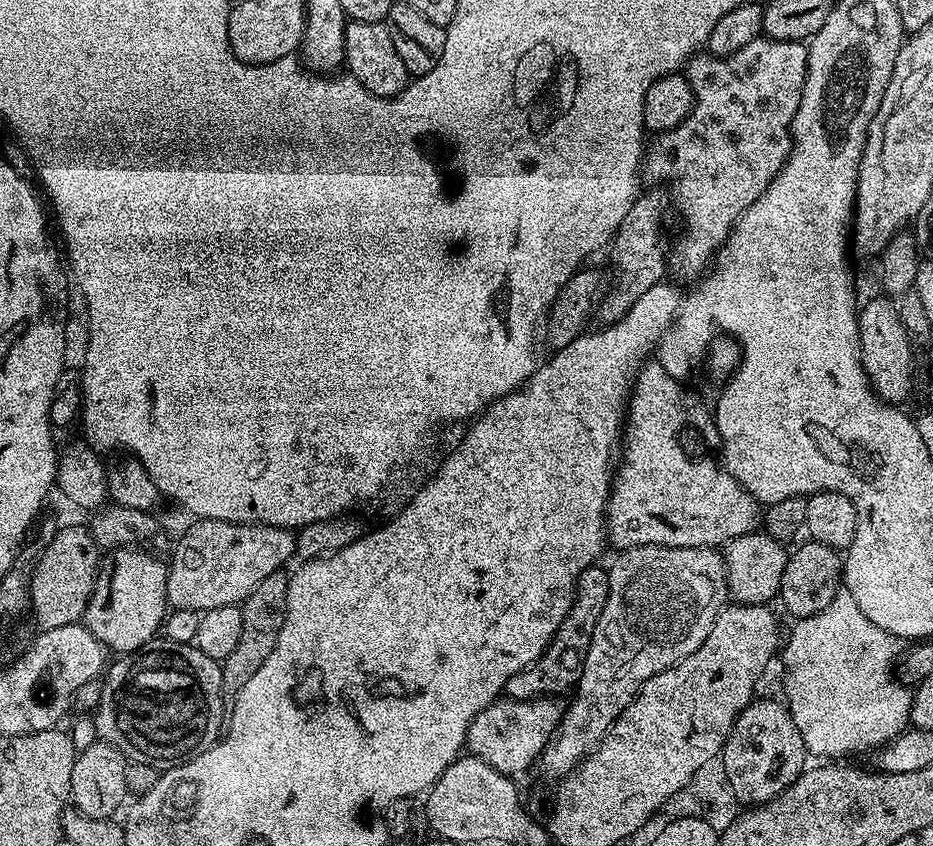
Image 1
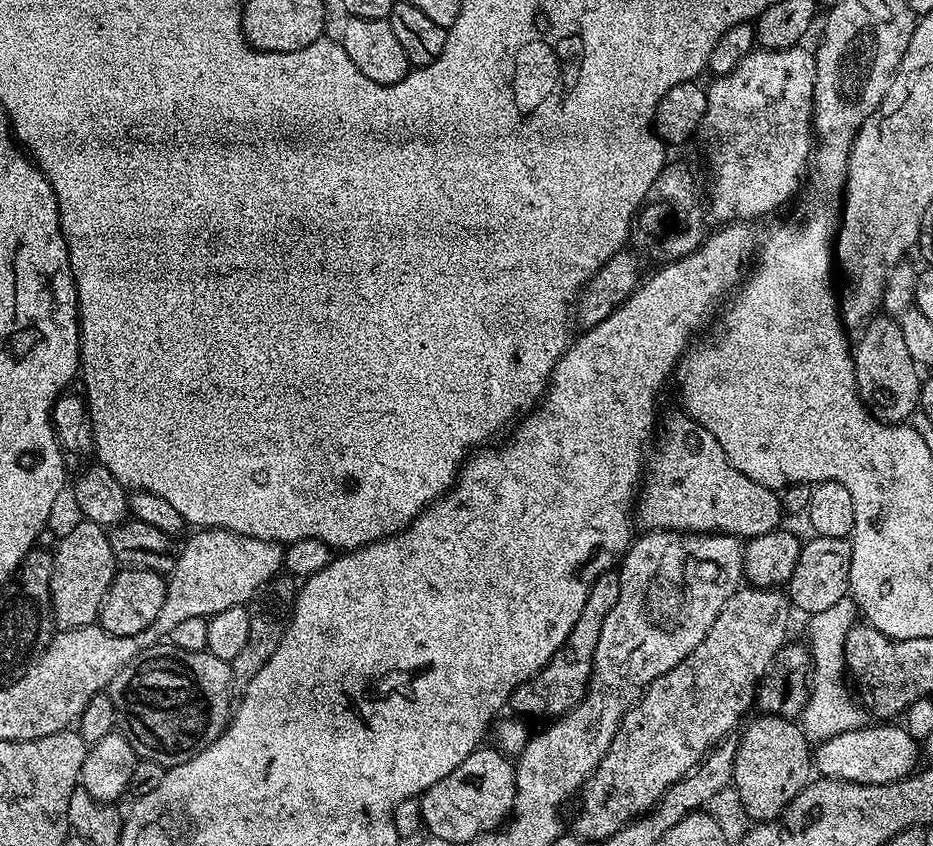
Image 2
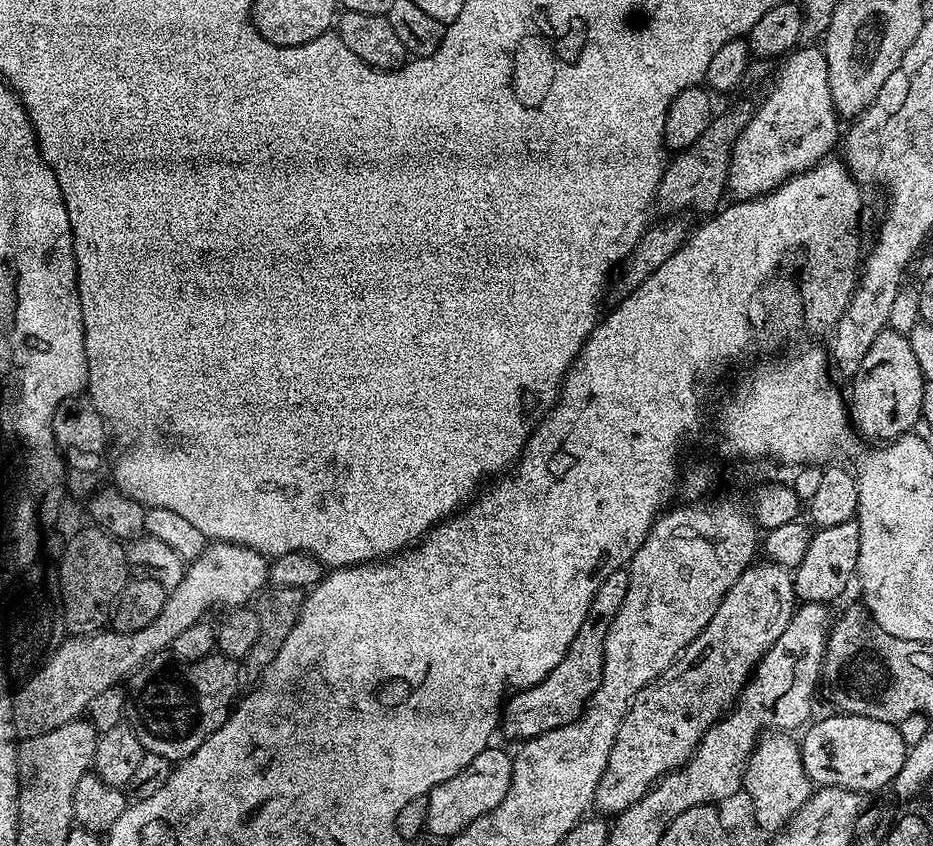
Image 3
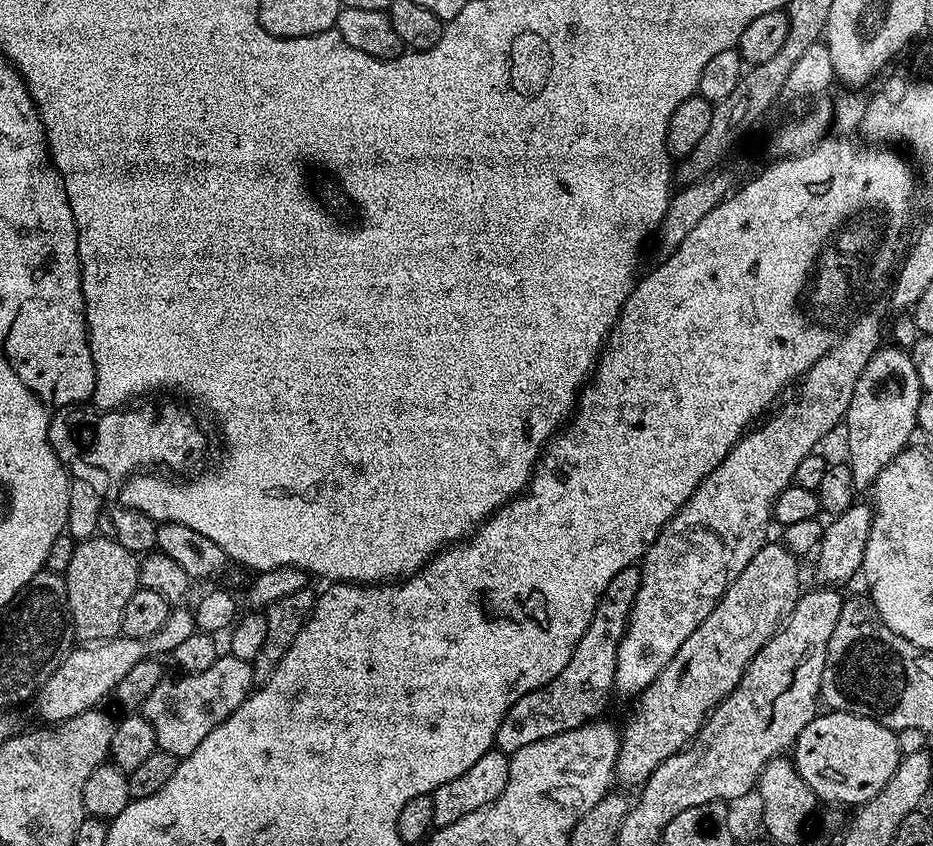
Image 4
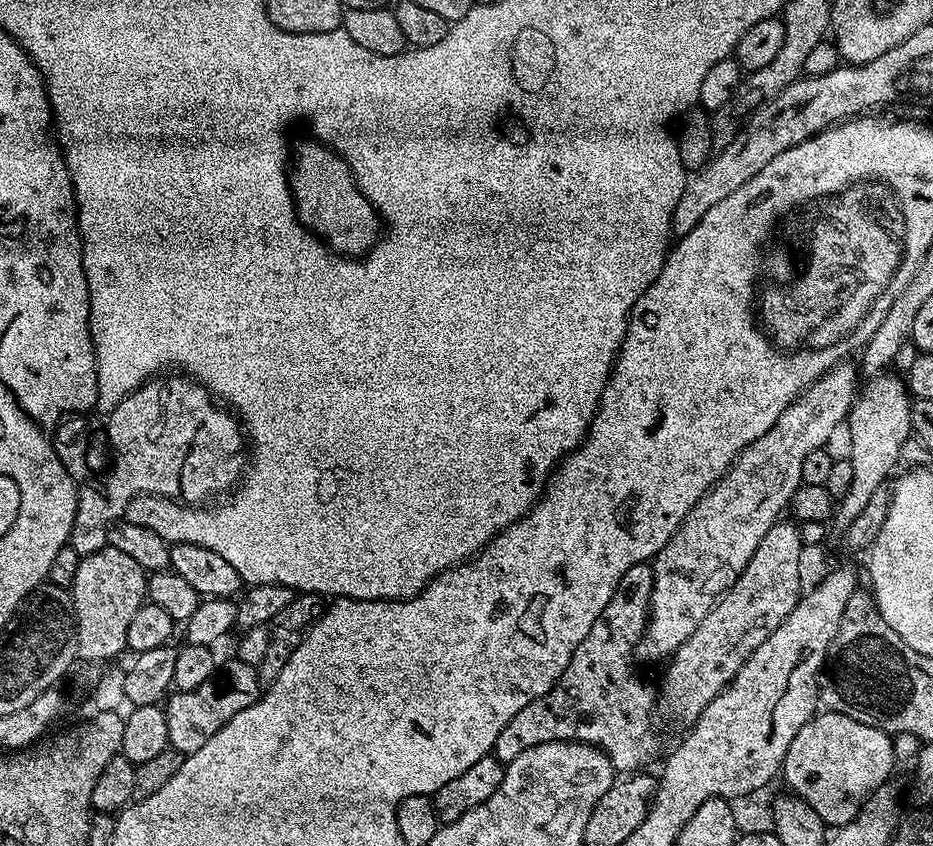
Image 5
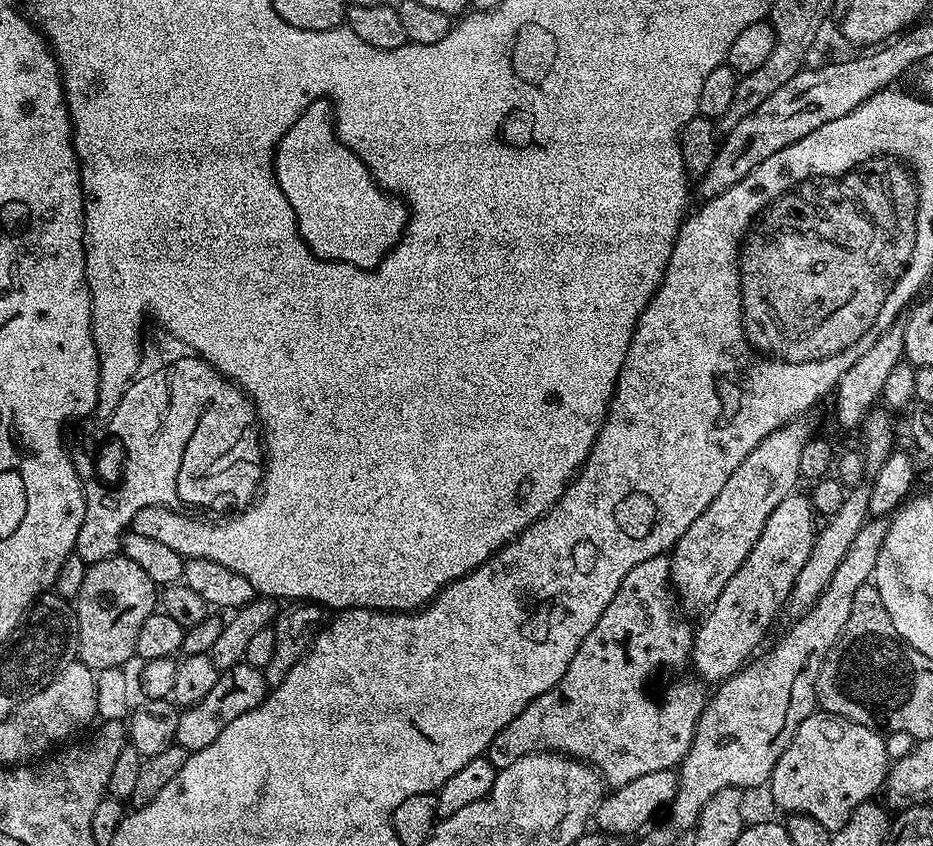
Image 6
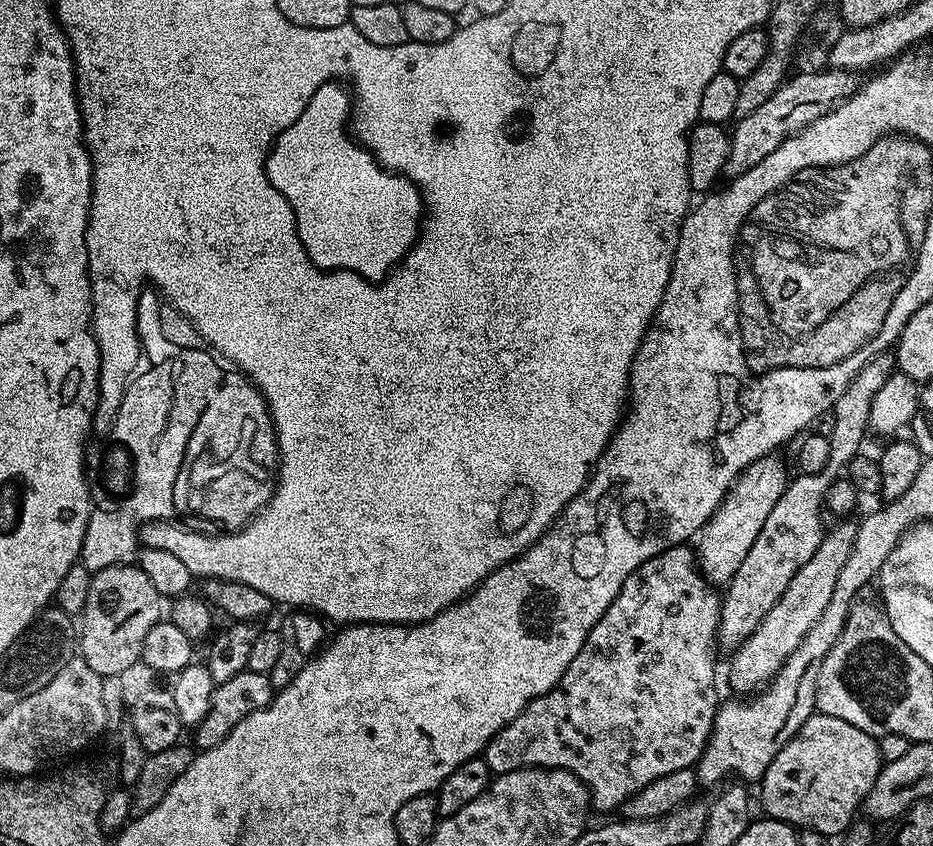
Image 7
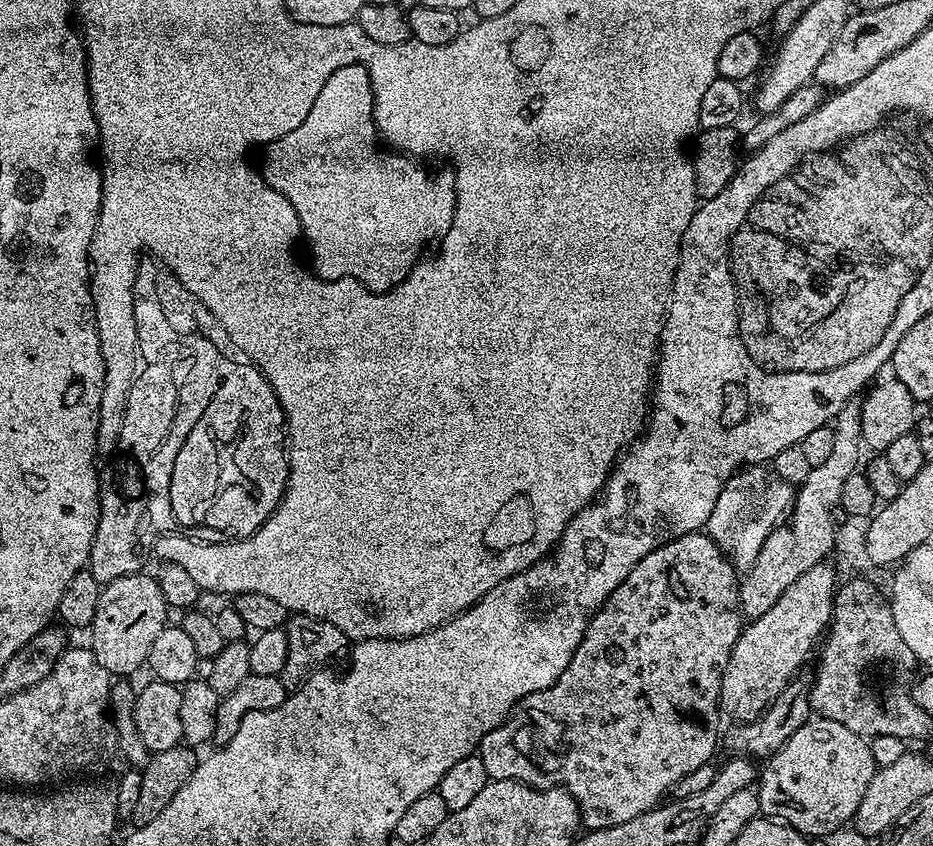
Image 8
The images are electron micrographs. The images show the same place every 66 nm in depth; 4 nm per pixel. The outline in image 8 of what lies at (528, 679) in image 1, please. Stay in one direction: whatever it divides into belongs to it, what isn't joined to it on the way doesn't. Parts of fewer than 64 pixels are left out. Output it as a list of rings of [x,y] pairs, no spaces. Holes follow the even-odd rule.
[[[703,531],[686,534],[646,554],[646,558],[642,558],[642,562],[638,562],[638,566],[634,566],[634,570],[626,574],[618,590],[614,590],[614,594],[610,594],[610,598],[606,598],[602,607],[594,613],[582,642],[578,642],[578,650],[574,650],[558,682],[546,690],[523,696],[512,708],[511,716],[507,716],[497,728],[490,730],[486,738],[482,738],[478,754],[482,758],[482,766],[486,766],[489,780],[518,780],[532,788],[545,790],[565,788],[576,799],[583,827],[588,830],[630,822],[630,818],[638,818],[638,814],[656,807],[675,789],[680,779],[709,763],[716,752],[716,735],[720,732],[720,720],[722,721],[720,683],[726,662],[742,631],[741,599],[737,569],[732,567],[731,559],[720,551],[716,541]]]

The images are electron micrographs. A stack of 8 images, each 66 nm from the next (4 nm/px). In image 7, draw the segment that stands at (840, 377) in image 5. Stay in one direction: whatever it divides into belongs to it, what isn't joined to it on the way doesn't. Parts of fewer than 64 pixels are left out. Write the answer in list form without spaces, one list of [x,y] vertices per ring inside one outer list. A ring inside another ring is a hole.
[[[773,454],[758,458],[737,476],[732,488],[724,495],[724,501],[714,510],[711,518],[705,522],[694,540],[694,548],[698,553],[698,567],[713,585],[724,586],[734,578],[738,566],[750,554],[750,546],[754,546],[754,538],[758,538],[758,530],[762,530],[762,522],[774,510],[778,498],[786,490],[790,479],[790,471]]]

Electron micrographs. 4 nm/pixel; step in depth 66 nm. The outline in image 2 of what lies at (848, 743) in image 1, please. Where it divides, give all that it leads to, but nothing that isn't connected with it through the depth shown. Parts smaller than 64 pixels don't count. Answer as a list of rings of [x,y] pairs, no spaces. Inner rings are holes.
[[[845,598],[834,602],[834,606],[826,610],[811,613],[809,620],[812,621],[808,624],[806,647],[812,654],[812,666],[808,701],[802,713],[802,727],[809,741],[819,742],[851,728],[859,728],[865,723],[865,713],[861,705],[853,697],[853,701],[848,697],[849,685],[846,683],[844,666],[846,634],[852,629],[852,625],[857,623],[858,609],[856,603],[850,598]]]

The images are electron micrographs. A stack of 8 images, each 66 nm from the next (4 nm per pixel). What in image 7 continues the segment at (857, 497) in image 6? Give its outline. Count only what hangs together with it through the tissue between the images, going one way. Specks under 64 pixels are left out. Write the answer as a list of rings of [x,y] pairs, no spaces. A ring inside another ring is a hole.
[[[844,518],[836,525],[827,529],[826,535],[814,550],[814,555],[806,561],[806,566],[790,578],[790,586],[782,590],[782,598],[770,606],[766,618],[745,638],[744,643],[731,653],[732,665],[728,668],[728,684],[736,694],[755,694],[761,688],[765,688],[771,680],[776,678],[778,670],[798,650],[798,644],[806,634],[810,634],[810,628],[818,618],[822,618],[822,610],[830,603],[834,595],[834,586],[838,586],[838,573],[842,566],[846,566],[846,558],[850,558],[850,550],[854,546],[856,537],[856,524],[851,519]]]

